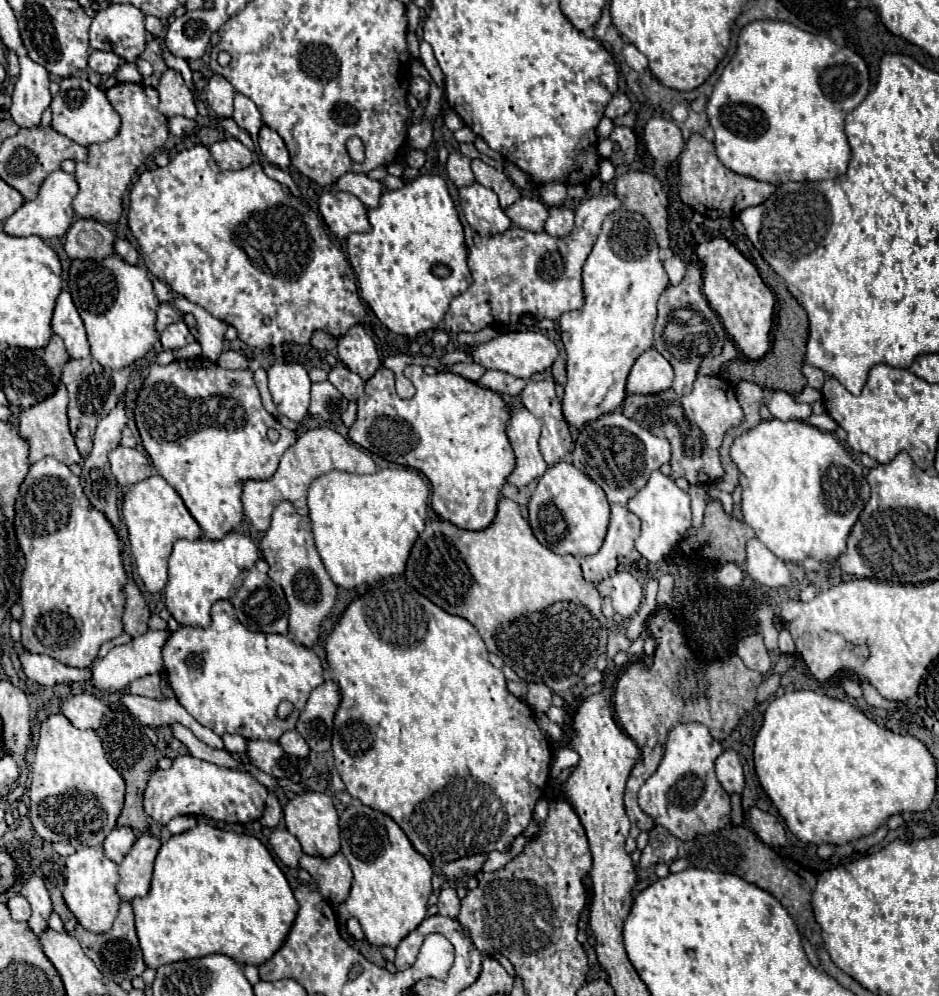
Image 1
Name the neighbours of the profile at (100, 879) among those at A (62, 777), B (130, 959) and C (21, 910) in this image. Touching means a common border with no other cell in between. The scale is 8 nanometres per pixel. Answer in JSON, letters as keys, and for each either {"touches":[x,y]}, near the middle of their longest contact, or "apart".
{"A":{"touches":[88,846]},"B":{"touches":[109,929]},"C":"apart"}

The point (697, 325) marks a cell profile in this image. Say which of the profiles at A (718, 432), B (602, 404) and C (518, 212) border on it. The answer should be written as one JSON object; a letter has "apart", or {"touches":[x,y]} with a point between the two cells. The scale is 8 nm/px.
{"A":{"touches":[688,390]},"B":{"touches":[656,314]},"C":"apart"}

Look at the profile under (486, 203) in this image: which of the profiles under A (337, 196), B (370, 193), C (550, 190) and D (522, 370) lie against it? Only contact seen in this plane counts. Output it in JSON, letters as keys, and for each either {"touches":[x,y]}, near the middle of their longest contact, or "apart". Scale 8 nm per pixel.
{"A":"apart","B":"apart","C":"apart","D":"apart"}

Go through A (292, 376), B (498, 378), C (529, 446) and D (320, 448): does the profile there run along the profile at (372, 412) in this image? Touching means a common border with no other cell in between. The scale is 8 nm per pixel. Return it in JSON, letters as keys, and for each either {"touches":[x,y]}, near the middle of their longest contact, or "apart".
{"A":"apart","B":{"touches":[490,388]},"C":{"touches":[510,443]},"D":{"touches":[359,446]}}

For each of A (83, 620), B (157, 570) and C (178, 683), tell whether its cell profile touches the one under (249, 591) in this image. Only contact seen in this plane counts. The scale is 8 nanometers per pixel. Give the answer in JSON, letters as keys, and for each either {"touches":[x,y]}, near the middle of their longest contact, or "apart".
{"A":"apart","B":"apart","C":{"touches":[247,627]}}

